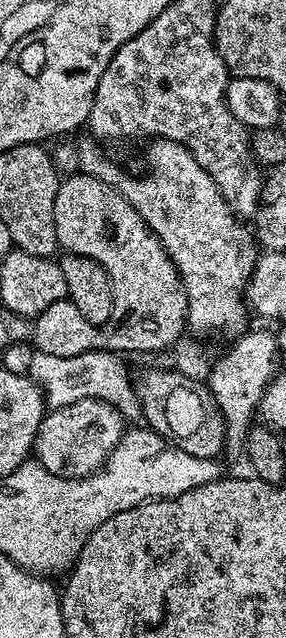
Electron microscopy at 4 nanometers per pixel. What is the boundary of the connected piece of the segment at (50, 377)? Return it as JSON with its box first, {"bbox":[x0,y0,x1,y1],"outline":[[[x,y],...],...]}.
{"bbox":[28,349,140,418],"outline":[[[93,349],[74,357],[54,357],[54,355],[35,352],[28,371],[32,379],[44,394],[45,404],[50,408],[64,408],[75,401],[84,399],[102,400],[110,404],[125,418],[137,418],[140,412],[138,396],[133,380],[119,359],[111,352]]]}

